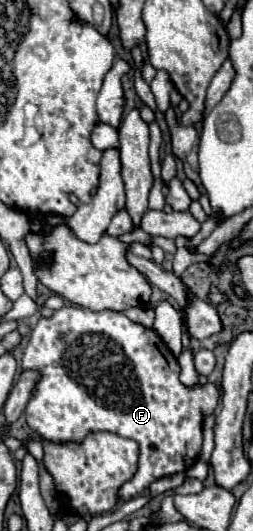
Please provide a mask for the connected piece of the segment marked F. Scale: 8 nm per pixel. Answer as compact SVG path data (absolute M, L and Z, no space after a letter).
M62 307L50 319L40 319L22 355L24 371L38 371L40 379L26 405L26 421L44 439L82 441L90 431L112 431L138 441L140 461L136 475L122 485L120 499L130 499L162 477L188 471L202 449L202 423L214 413L220 391L214 383L186 387L180 381L180 365L166 343L148 327L130 321L124 313L92 311L84 307Z

